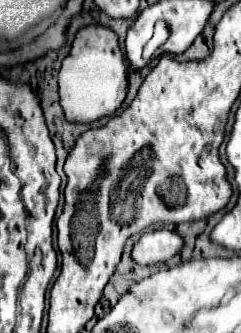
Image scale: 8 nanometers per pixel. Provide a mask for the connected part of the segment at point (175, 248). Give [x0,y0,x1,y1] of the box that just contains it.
[132,228,184,266]

